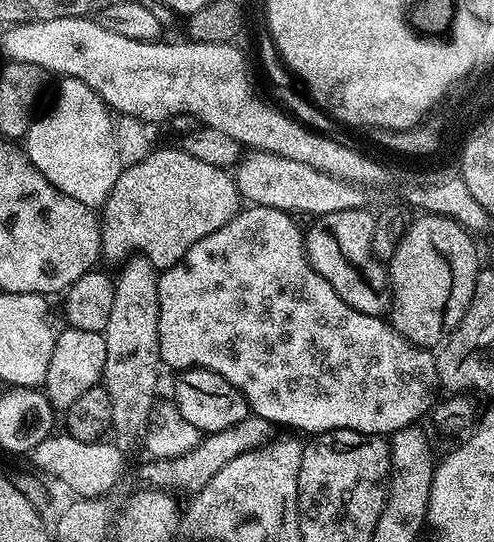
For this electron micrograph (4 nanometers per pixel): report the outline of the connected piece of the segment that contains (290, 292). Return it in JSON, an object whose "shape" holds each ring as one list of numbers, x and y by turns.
{"shape":[[250,205,249,207,239,208,238,213,228,219,228,223,224,223,224,227,220,227,216,231,212,231,212,235,204,235,204,239,200,239,200,243,192,243,192,247,188,247,188,251,181,257,170,269,161,270,158,279,158,294,160,295,160,319,158,320,158,360,163,366,166,365,173,371,181,371,183,369,207,369,216,375,220,375,224,379,228,379,228,383,232,383,232,387,236,387,236,391,240,391,244,395,244,399,250,404,250,412,256,416,262,416,270,421,271,426,287,425,290,429,299,429,305,435,317,435,327,433,333,429,351,429,357,433,368,433,371,435,392,435,396,431,400,431,404,427,421,422,422,416,429,414,433,410,436,402,440,397,440,386,438,383,438,363,435,354,429,348,421,345,413,345,411,341,406,341,399,333,383,320,382,317,373,317,372,315,364,315,360,311,356,311,352,307,348,307,348,303,344,303,344,299,340,299,340,295,336,295,336,291,332,291,332,285,326,279,316,272,310,265,309,259,306,257,306,246,304,244,304,233,293,216,284,209,273,209,272,207,264,207,263,205]]}

